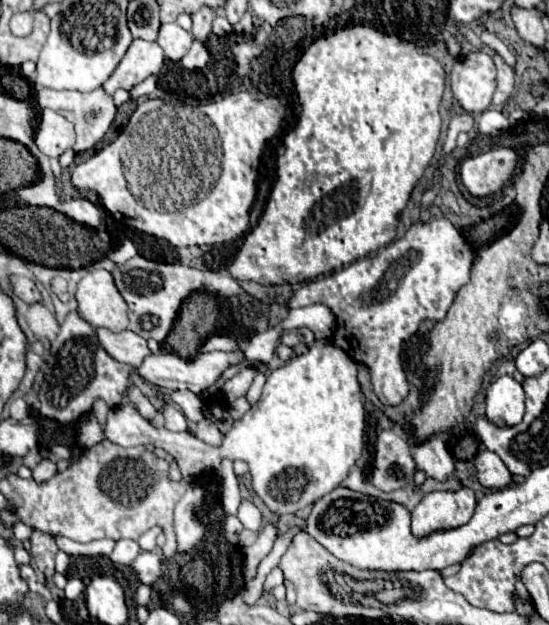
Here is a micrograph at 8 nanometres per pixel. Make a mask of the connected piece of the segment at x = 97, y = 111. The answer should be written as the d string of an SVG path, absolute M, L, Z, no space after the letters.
M41 88L37 92L37 102L41 108L51 108L55 110L57 114L65 116L73 126L75 126L75 132L77 132L77 142L73 146L75 152L83 152L83 150L91 150L103 136L105 132L109 130L113 118L115 118L115 102L113 102L113 96L107 94L103 88L97 88L93 92L75 92L75 90L49 90L49 88Z

